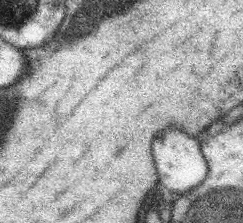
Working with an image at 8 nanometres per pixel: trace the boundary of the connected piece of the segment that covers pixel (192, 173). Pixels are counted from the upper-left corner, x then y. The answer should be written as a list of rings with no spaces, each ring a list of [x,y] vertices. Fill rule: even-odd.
[[[166,127],[152,141],[152,155],[156,155],[156,173],[160,187],[171,191],[172,198],[196,187],[207,174],[207,163],[198,147],[198,141],[178,127]]]

